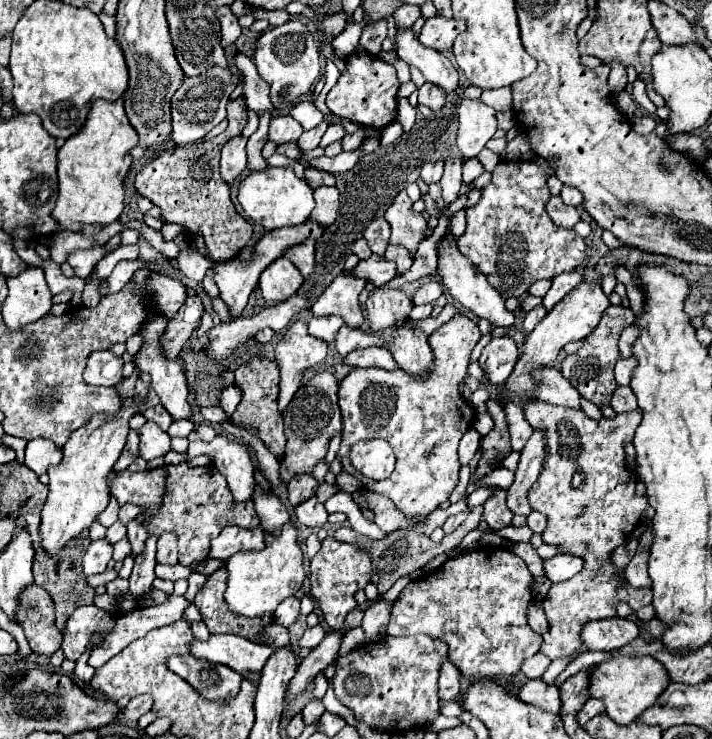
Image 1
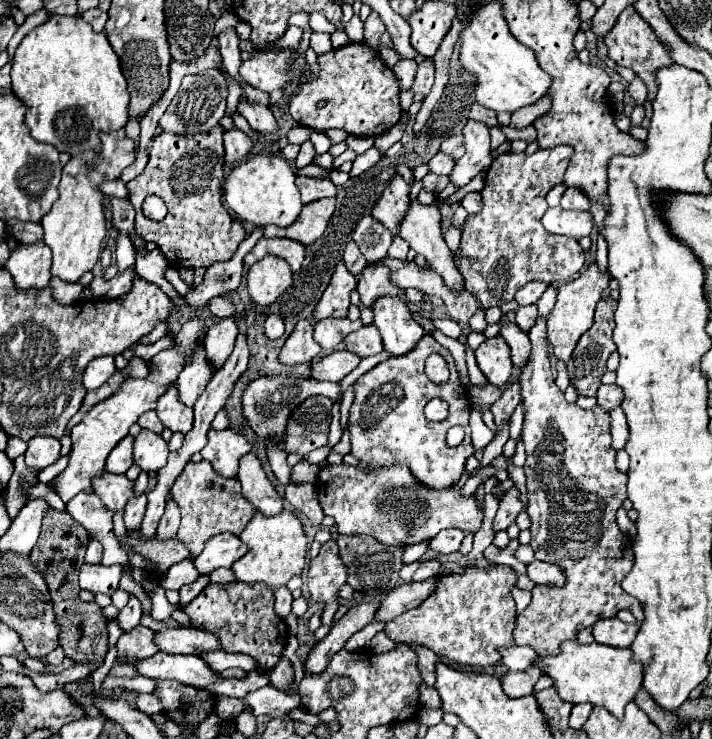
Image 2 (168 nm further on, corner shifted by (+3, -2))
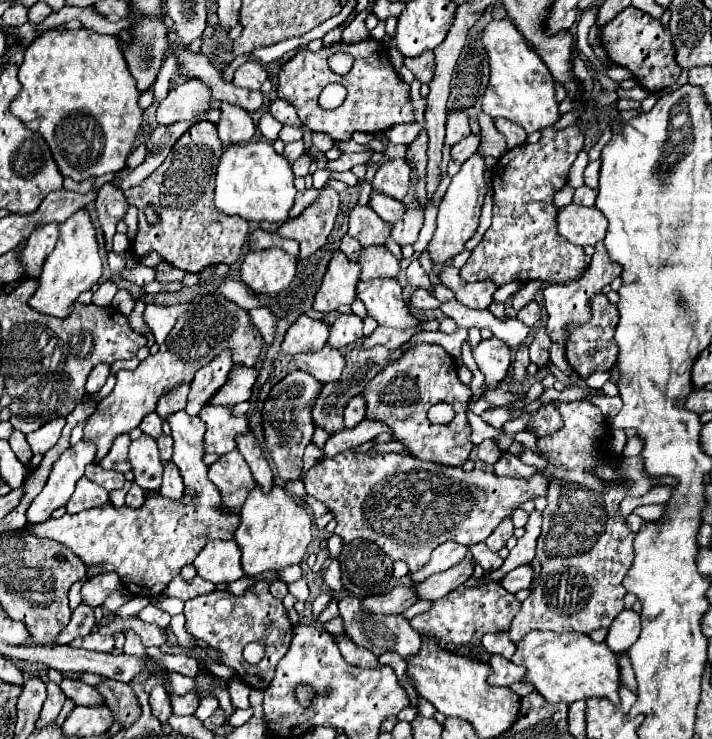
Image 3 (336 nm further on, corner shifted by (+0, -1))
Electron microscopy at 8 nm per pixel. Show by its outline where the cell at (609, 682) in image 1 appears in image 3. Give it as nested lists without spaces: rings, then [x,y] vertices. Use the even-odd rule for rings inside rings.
[[[531,631],[517,643],[517,651],[511,659],[527,669],[525,681],[535,685],[535,689],[545,695],[549,703],[567,703],[591,697],[605,697],[611,703],[619,703],[619,659],[617,653],[609,651],[605,643],[591,641],[585,633],[551,633],[551,631]]]

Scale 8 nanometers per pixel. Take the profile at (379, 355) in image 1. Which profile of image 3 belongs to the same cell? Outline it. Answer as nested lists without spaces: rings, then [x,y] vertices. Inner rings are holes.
[[[327,345],[313,355],[295,355],[295,363],[301,371],[313,375],[321,383],[337,381],[345,369],[343,353]]]

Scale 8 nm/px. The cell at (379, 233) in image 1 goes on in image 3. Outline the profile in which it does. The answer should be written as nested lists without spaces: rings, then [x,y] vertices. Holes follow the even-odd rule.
[[[357,205],[349,215],[349,235],[357,239],[363,247],[383,245],[391,235],[391,223],[383,221],[371,205]]]

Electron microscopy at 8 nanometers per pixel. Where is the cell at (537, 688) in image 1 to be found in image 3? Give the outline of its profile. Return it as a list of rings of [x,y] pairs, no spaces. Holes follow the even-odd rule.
[[[501,655],[491,657],[491,667],[493,667],[493,673],[489,675],[489,685],[509,687],[509,685],[525,679],[525,667],[517,667],[515,663],[511,663],[509,659],[505,659]]]

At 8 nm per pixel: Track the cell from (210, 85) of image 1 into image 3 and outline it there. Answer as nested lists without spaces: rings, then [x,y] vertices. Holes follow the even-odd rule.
[[[189,79],[177,85],[173,91],[169,91],[167,99],[159,103],[155,119],[159,125],[197,119],[211,107],[209,101],[213,101],[209,87],[199,79]]]

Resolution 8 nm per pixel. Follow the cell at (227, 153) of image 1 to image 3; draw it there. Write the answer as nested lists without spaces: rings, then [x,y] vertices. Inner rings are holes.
[[[221,103],[221,121],[217,123],[217,127],[219,139],[225,147],[249,143],[255,135],[255,125],[249,113],[231,103]]]

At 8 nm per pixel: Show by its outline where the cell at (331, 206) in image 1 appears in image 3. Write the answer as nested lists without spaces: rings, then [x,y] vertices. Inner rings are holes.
[[[323,189],[319,199],[309,205],[299,217],[283,223],[277,233],[287,239],[295,239],[301,245],[301,259],[313,255],[325,245],[327,235],[333,229],[339,211],[339,193],[333,189]]]

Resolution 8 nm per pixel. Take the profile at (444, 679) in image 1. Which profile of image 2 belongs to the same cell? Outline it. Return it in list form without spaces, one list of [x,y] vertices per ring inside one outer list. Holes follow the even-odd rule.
[[[420,644],[412,646],[414,650],[418,650],[418,670],[422,670],[422,680],[426,686],[434,686],[434,678],[436,678],[436,662],[440,660],[434,652],[430,652],[428,648],[422,648]]]

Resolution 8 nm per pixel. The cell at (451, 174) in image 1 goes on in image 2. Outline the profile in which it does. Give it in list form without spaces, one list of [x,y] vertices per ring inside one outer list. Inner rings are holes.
[[[458,134],[458,136],[448,136],[448,138],[442,142],[440,150],[442,150],[444,154],[454,156],[454,158],[458,160],[458,158],[464,154],[464,140],[462,140],[462,136],[460,136],[460,134]]]

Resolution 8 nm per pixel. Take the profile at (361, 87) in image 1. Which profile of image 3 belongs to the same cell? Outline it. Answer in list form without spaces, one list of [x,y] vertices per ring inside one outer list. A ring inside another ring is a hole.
[[[365,39],[353,45],[337,43],[333,47],[323,47],[317,53],[311,53],[309,49],[301,49],[293,59],[289,59],[279,69],[279,85],[277,85],[279,97],[287,99],[299,113],[299,119],[309,131],[323,131],[329,133],[335,141],[349,139],[353,131],[365,131],[365,133],[379,133],[385,131],[397,123],[415,121],[413,109],[409,103],[409,85],[401,79],[401,75],[391,67],[389,63],[389,47],[383,45],[377,39]],[[345,51],[353,55],[355,63],[349,73],[337,75],[329,67],[329,55]],[[327,83],[341,83],[347,89],[347,99],[341,107],[333,111],[325,111],[319,107],[317,99],[319,93]]]

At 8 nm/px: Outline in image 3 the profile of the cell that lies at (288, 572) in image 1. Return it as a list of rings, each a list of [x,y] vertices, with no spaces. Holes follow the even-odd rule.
[[[275,485],[269,495],[265,495],[259,487],[249,493],[245,507],[241,509],[241,525],[235,531],[235,541],[241,547],[241,565],[245,575],[257,575],[269,569],[281,571],[291,565],[301,565],[307,545],[311,543],[311,515],[305,507],[295,503],[283,487]]]

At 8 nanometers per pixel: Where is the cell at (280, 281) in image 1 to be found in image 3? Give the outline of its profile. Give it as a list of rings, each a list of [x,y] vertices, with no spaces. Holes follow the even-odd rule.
[[[281,249],[249,251],[241,263],[241,279],[261,295],[275,295],[289,287],[295,275],[295,259]]]

